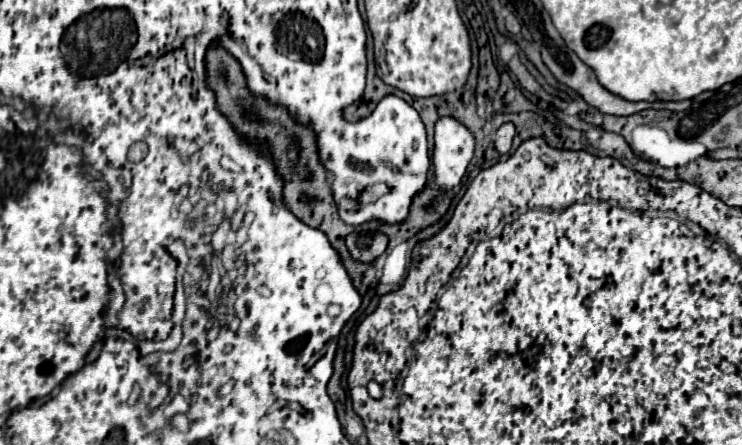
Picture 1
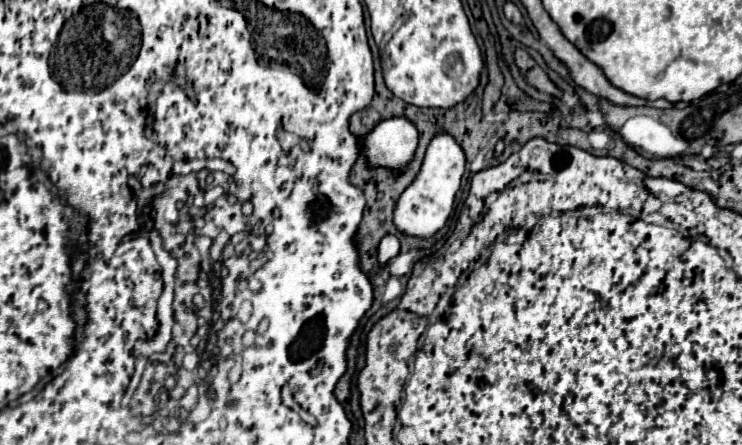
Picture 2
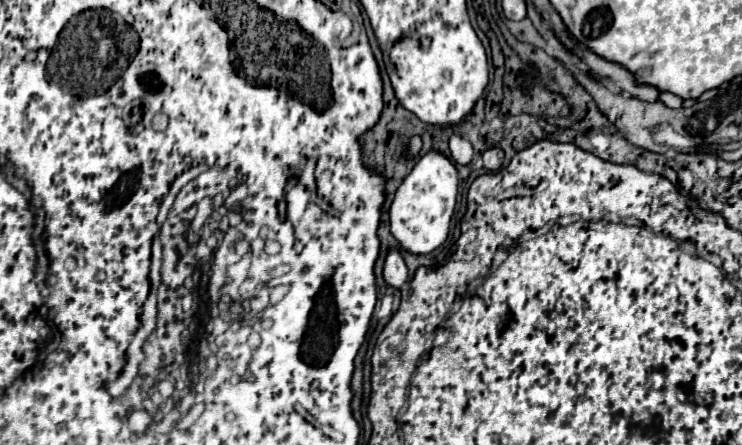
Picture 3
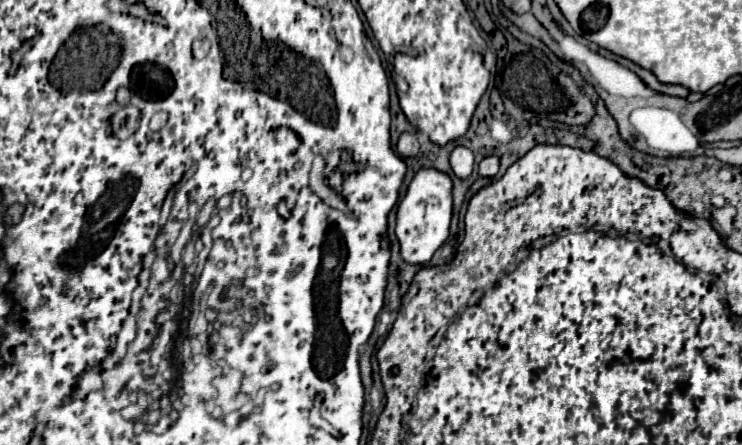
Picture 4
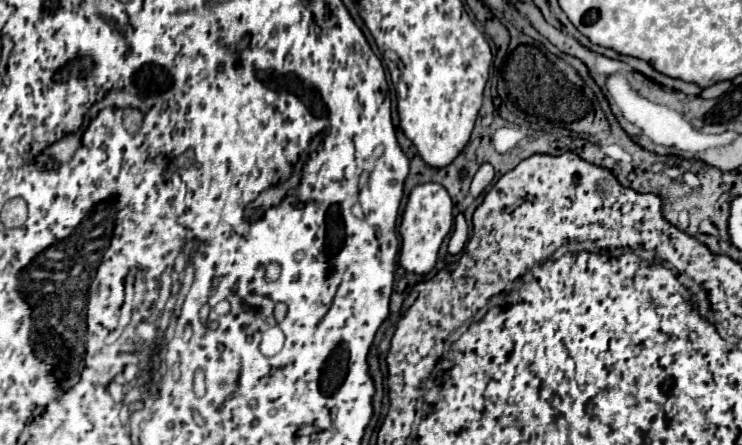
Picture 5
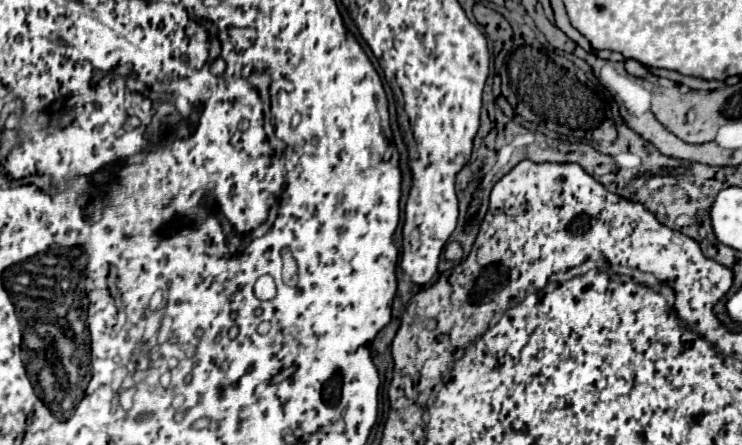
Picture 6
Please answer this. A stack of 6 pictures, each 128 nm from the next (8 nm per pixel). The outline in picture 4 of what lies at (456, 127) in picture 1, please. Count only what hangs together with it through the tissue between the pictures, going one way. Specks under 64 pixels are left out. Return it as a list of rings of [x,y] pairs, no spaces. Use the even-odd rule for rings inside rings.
[[[420,170],[410,182],[406,198],[400,202],[396,214],[396,236],[400,242],[402,260],[412,266],[430,262],[434,252],[448,240],[450,218],[452,218],[452,180],[436,170]]]

